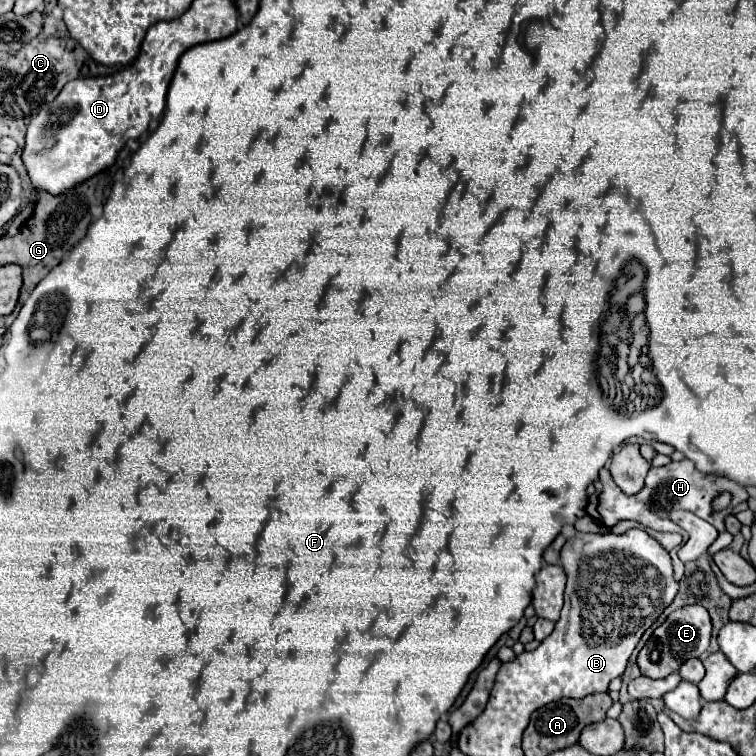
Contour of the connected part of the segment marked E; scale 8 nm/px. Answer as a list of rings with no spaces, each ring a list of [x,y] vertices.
[[[701,605],[681,607],[681,609],[673,611],[665,619],[665,623],[653,631],[651,639],[647,641],[647,645],[641,649],[641,653],[637,657],[637,665],[643,675],[647,675],[651,679],[661,679],[661,677],[677,671],[681,667],[681,663],[685,663],[687,659],[701,657],[701,653],[705,653],[709,647],[709,639],[711,639],[709,613],[705,613],[705,609],[701,609]]]

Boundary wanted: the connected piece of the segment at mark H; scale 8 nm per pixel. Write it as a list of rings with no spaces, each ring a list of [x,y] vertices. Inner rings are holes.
[[[683,459],[679,463],[669,463],[665,467],[651,467],[649,475],[645,479],[645,487],[637,493],[637,495],[625,495],[613,481],[611,473],[607,467],[601,469],[597,481],[597,507],[595,507],[595,517],[599,521],[603,521],[607,527],[613,527],[617,521],[629,519],[629,521],[637,521],[643,527],[655,529],[655,531],[663,531],[663,517],[665,511],[671,509],[685,509],[691,511],[695,515],[699,515],[701,519],[705,519],[707,523],[711,523],[719,533],[725,529],[723,527],[723,519],[731,513],[731,509],[735,505],[739,505],[741,501],[747,501],[749,495],[745,491],[743,485],[727,479],[727,477],[719,477],[719,475],[705,475],[701,471],[697,471],[697,467],[693,465],[693,461]],[[605,491],[605,493],[603,493]],[[719,493],[731,493],[731,503],[729,507],[725,507],[723,511],[713,511],[713,499]],[[605,495],[605,497],[603,497]]]

